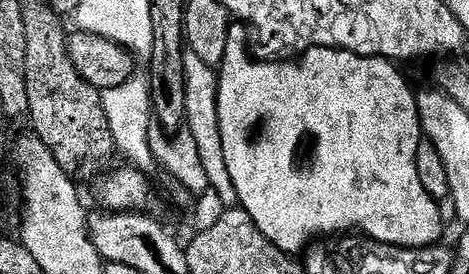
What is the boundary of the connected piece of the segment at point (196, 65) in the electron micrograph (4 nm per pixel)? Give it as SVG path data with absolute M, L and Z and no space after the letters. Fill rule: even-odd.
M184 51L184 76L187 87L186 127L190 129L197 149L200 151L201 163L208 174L210 187L221 196L226 209L236 207L239 203L233 178L229 178L229 166L225 166L225 146L221 146L221 124L217 114L217 94L219 78L214 67L206 65L191 51Z

